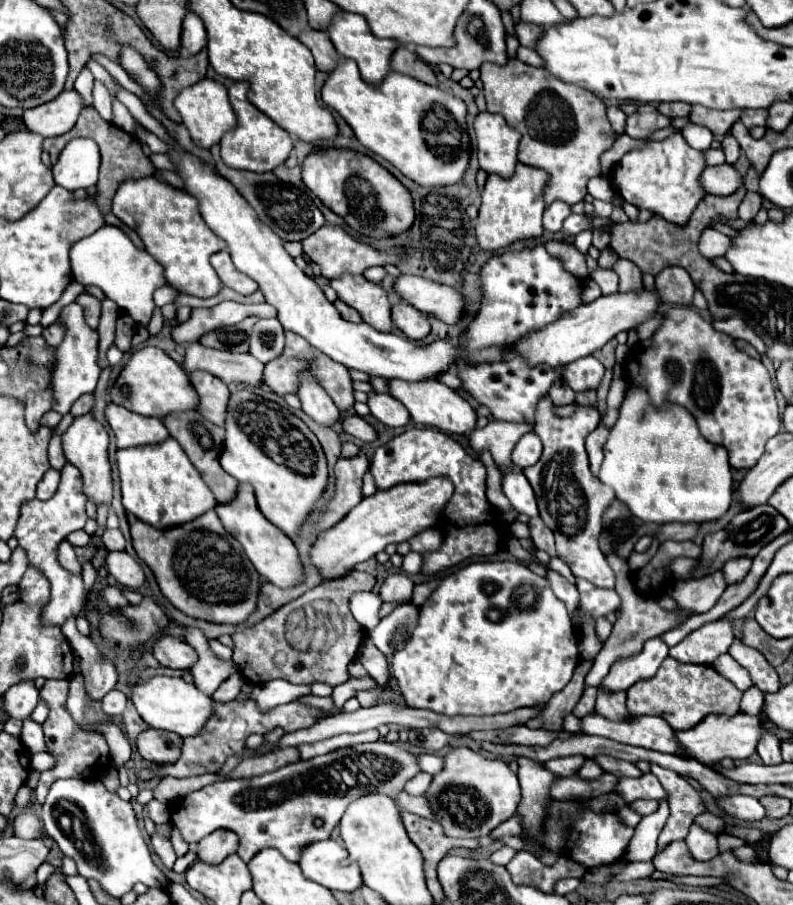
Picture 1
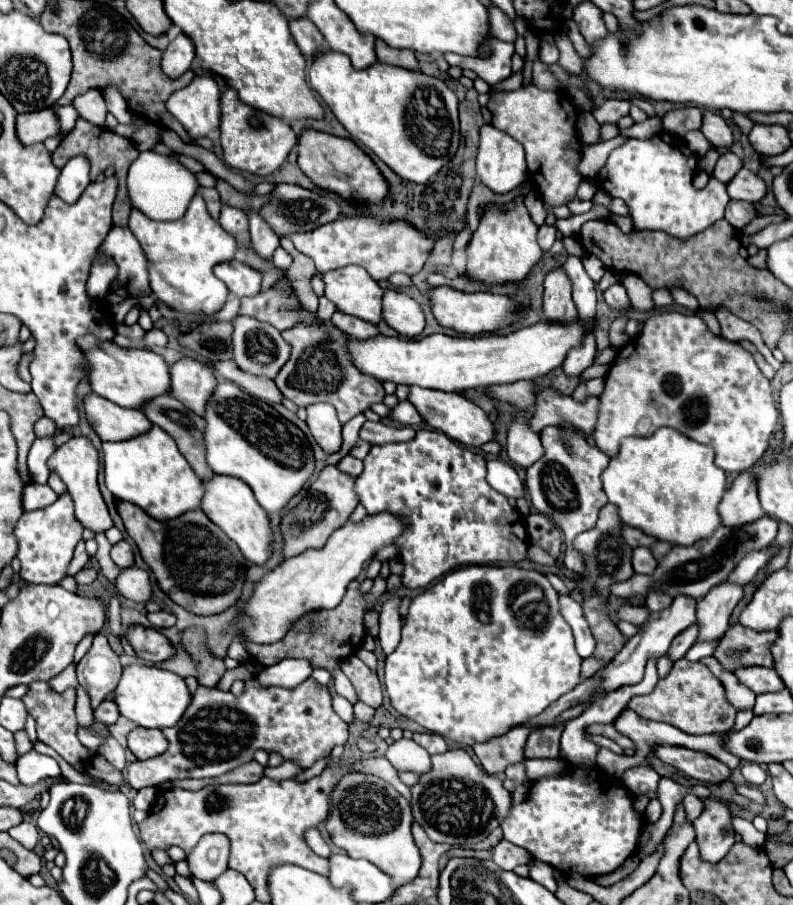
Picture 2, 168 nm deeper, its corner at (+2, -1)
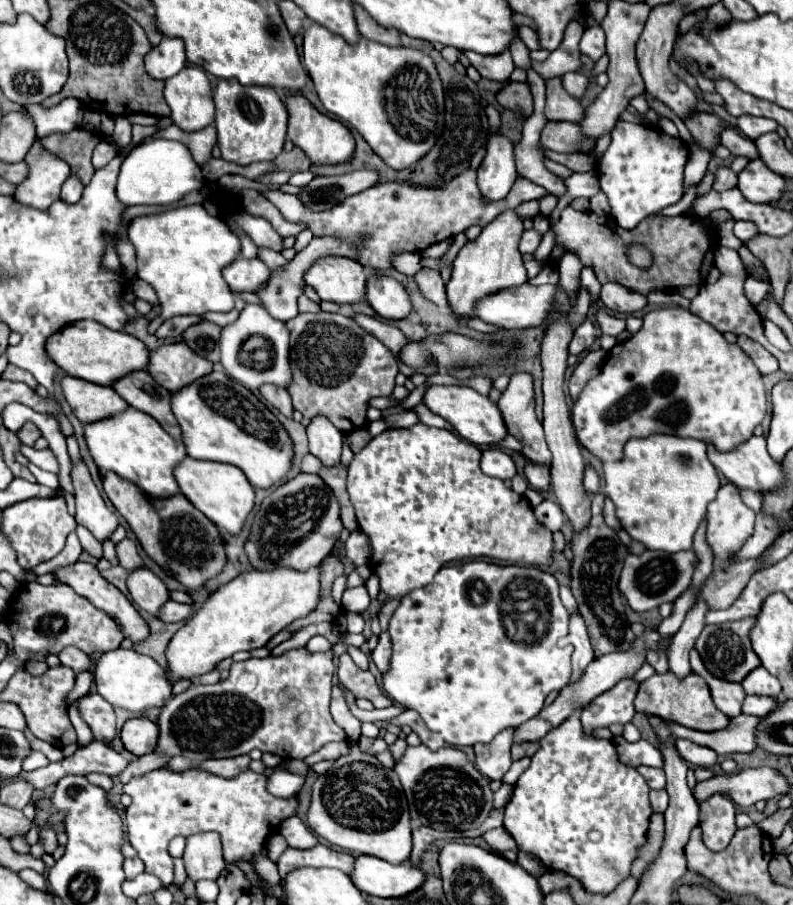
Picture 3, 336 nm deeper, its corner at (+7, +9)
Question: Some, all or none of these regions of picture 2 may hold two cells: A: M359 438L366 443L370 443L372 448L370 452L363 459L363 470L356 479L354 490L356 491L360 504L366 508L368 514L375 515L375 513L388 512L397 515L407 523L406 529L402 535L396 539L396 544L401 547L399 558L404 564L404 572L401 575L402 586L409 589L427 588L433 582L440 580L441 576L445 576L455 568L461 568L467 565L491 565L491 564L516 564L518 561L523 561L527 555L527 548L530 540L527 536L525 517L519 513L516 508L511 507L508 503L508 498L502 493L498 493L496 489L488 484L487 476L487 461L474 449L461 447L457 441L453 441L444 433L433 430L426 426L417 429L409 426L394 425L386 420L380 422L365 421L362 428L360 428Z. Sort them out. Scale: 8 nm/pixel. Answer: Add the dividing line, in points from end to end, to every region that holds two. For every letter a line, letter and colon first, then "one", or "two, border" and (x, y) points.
A: two, border (416, 429), (410, 440), (393, 441), (372, 446)

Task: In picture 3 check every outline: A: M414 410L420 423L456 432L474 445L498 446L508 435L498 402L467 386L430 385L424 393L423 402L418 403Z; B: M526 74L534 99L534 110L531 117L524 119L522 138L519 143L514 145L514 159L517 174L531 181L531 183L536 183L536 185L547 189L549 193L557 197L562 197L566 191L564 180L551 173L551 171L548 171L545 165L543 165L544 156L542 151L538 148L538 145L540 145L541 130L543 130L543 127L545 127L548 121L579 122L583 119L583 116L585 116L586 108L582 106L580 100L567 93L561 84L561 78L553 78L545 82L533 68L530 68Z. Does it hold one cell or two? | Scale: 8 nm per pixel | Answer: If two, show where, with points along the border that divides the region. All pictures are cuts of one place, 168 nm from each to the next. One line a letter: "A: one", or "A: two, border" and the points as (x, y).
A: two, border (422, 403), (433, 412), (442, 416), (454, 431)
B: two, border (546, 82), (543, 112), (548, 120)

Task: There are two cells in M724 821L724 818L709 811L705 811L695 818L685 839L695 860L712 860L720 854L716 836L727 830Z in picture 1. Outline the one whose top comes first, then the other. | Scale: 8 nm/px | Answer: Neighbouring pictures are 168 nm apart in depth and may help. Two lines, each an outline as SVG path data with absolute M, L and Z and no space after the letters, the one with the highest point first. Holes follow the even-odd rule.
M705 811L695 818L694 823L698 823L698 825L702 826L702 828L705 828L705 830L712 832L712 834L718 835L727 830L725 828L724 821L724 818L712 814L709 811Z
M698 823L690 825L690 830L685 841L695 860L712 860L712 858L720 854L716 836L716 834L712 834L712 832L702 828Z

